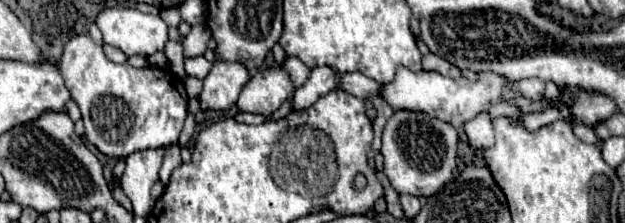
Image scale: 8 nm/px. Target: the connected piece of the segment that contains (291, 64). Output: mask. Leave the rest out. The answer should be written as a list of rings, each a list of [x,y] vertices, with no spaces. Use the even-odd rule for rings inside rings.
[[[288,57],[286,61],[284,61],[284,65],[282,65],[286,71],[288,71],[288,75],[292,77],[292,83],[294,83],[294,87],[300,87],[300,85],[304,85],[304,81],[308,79],[308,75],[310,75],[310,69],[298,59],[298,57]]]

